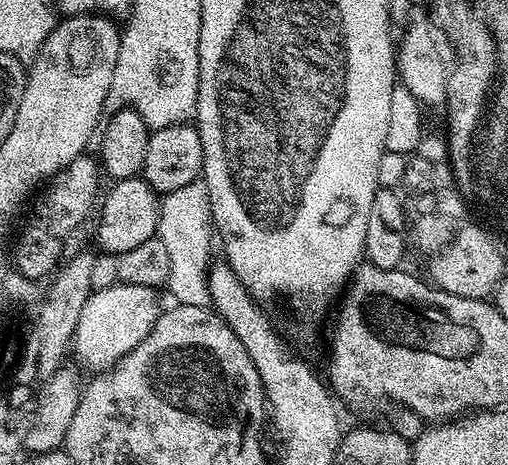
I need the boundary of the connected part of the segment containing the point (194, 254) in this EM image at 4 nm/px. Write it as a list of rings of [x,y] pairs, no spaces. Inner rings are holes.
[[[195,181],[184,185],[184,189],[176,189],[172,193],[161,196],[158,204],[158,230],[156,237],[164,241],[168,249],[168,257],[172,260],[168,291],[174,294],[173,302],[178,305],[196,305],[205,307],[211,302],[208,281],[210,280],[210,235],[212,239],[212,220],[210,218],[210,204],[206,197],[206,184]]]

